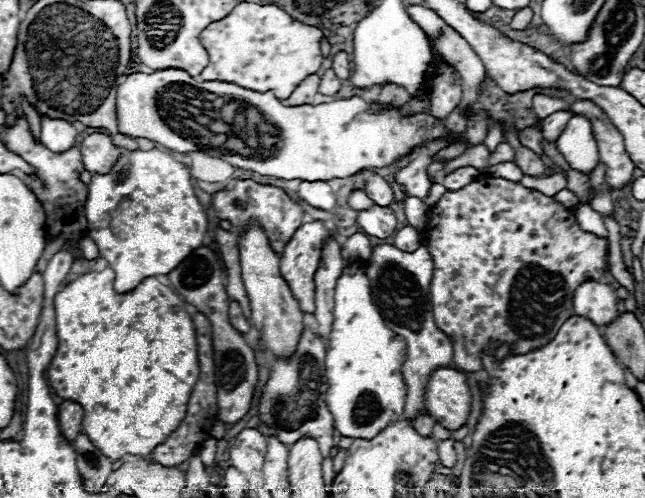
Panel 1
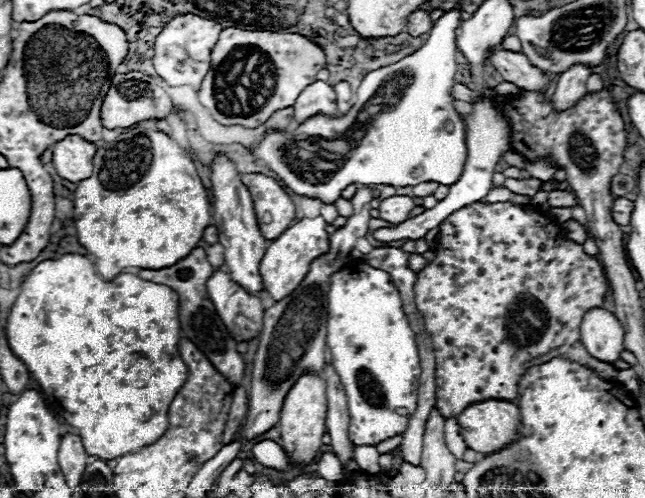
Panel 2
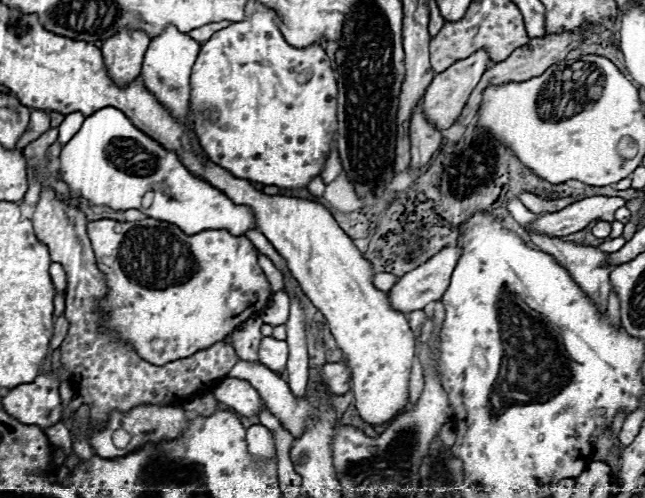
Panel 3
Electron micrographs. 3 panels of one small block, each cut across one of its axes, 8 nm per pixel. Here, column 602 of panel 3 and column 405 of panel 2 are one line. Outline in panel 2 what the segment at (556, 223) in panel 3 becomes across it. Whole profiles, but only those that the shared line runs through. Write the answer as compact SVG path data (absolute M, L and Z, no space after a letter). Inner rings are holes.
M390 196L390 198L384 198L378 206L378 212L380 212L380 218L390 222L390 224L400 224L404 220L410 218L410 212L414 208L414 200L410 196Z

